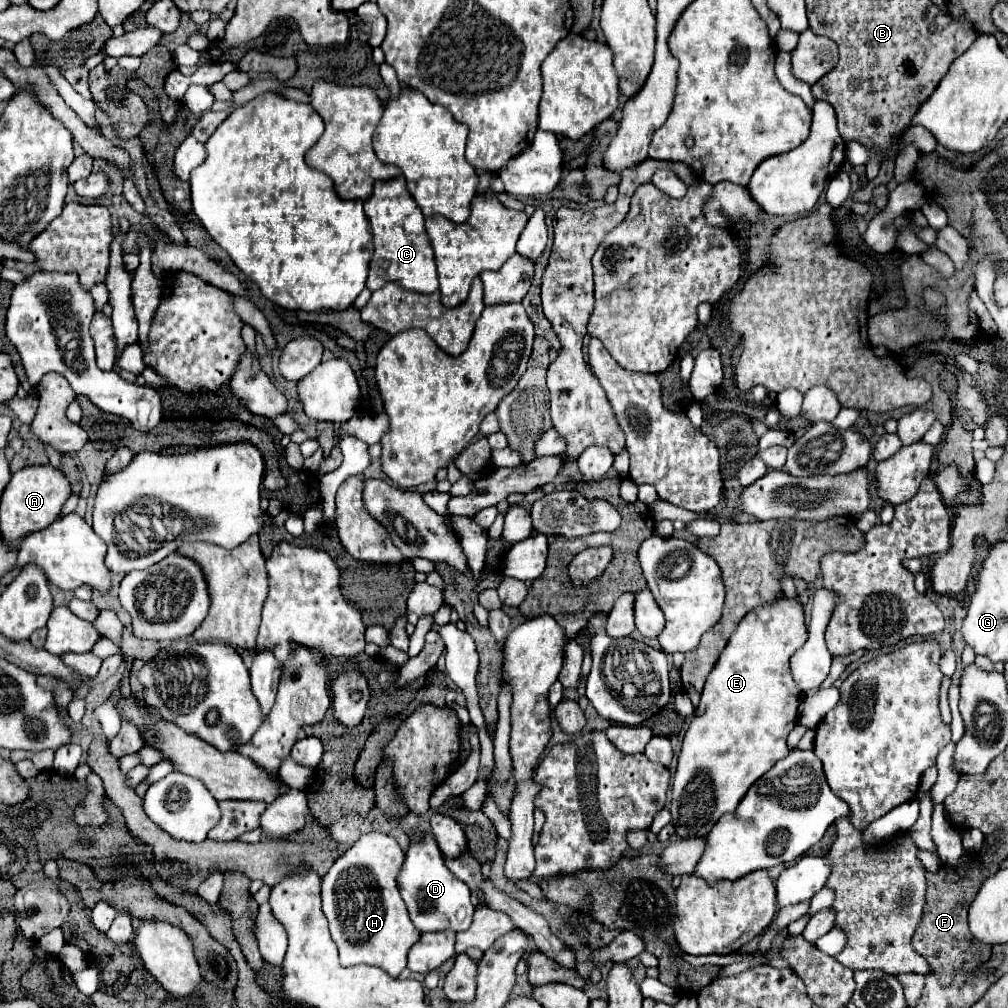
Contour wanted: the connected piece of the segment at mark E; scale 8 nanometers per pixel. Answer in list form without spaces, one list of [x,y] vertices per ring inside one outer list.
[[[787,597],[753,609],[733,631],[727,647],[723,649],[719,661],[709,673],[709,679],[705,681],[701,703],[685,733],[677,759],[669,807],[675,835],[683,839],[705,837],[721,815],[735,811],[741,797],[745,797],[747,789],[761,775],[765,775],[779,759],[789,755],[787,735],[795,727],[797,705],[801,697],[801,691],[795,687],[789,671],[789,659],[805,643],[805,639],[807,627],[803,605],[799,601],[787,601]]]

